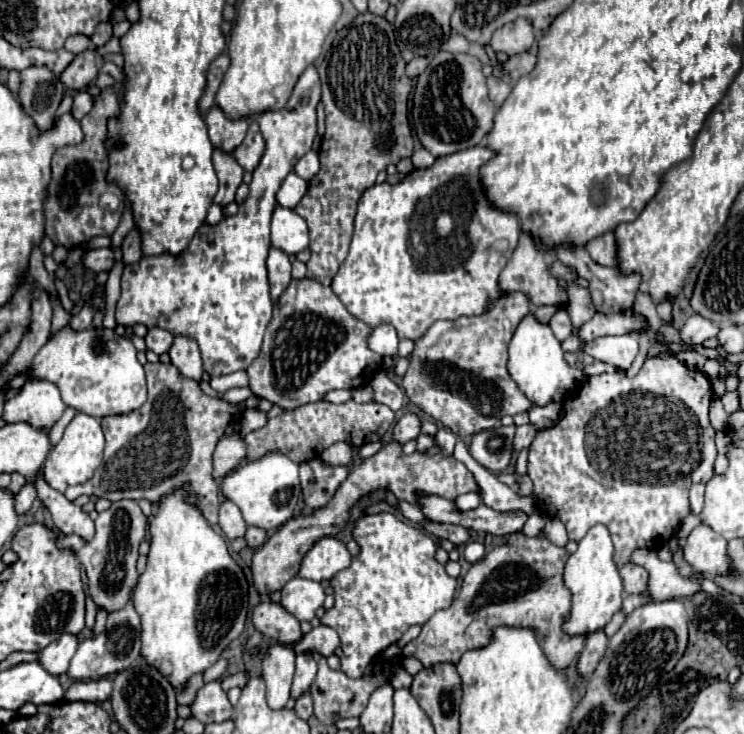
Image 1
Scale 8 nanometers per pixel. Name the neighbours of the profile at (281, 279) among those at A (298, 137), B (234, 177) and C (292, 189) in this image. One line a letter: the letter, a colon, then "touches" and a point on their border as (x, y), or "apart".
A: touches (267, 276)
B: apart
C: apart

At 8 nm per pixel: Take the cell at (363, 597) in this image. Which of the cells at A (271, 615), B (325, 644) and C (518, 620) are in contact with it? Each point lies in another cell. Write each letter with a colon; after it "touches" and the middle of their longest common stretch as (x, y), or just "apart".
A: apart
B: touches (335, 630)
C: touches (447, 607)

